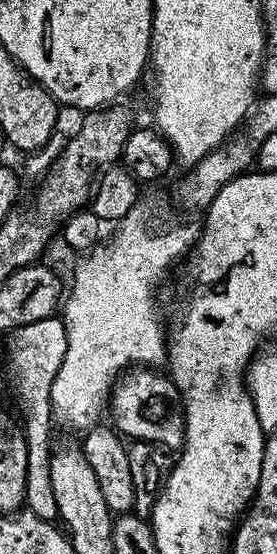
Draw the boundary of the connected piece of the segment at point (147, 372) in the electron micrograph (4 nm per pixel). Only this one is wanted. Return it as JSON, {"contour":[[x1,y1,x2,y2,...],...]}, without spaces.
{"contour":[[136,367,125,372,112,389,110,399,110,414,112,413,112,425,116,431,132,441,147,441,157,446,162,446,168,451,178,451,182,448,185,439,185,418,181,402,181,392,165,374,158,374,148,367]]}

